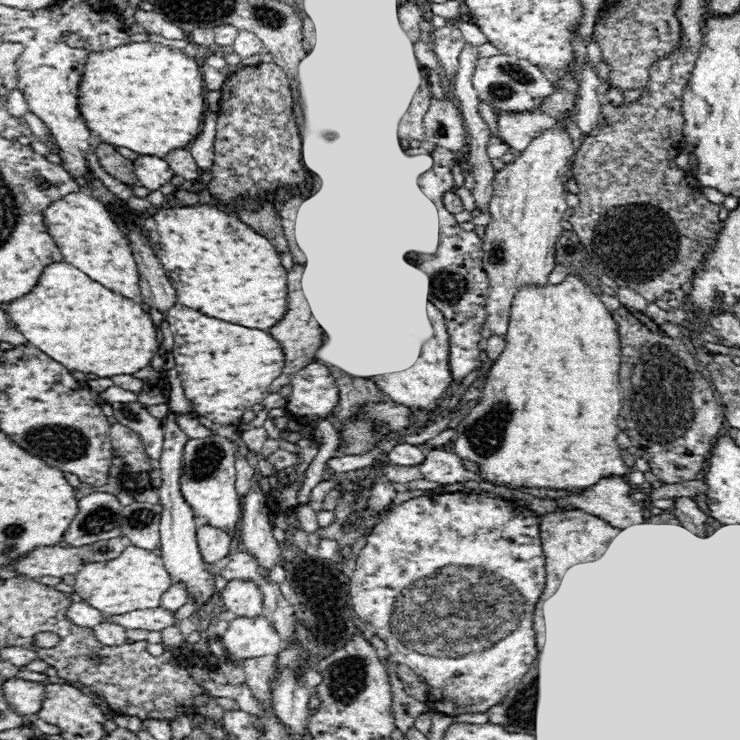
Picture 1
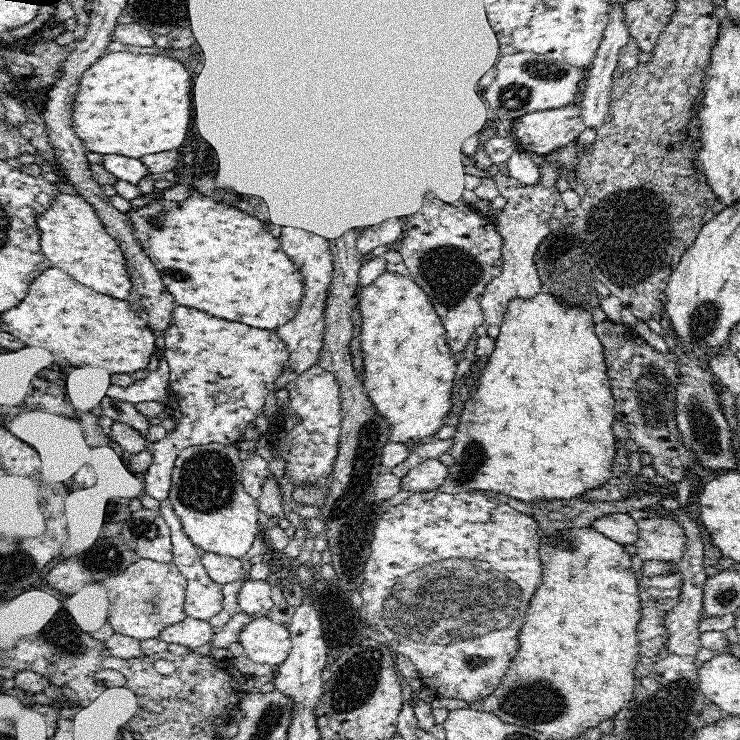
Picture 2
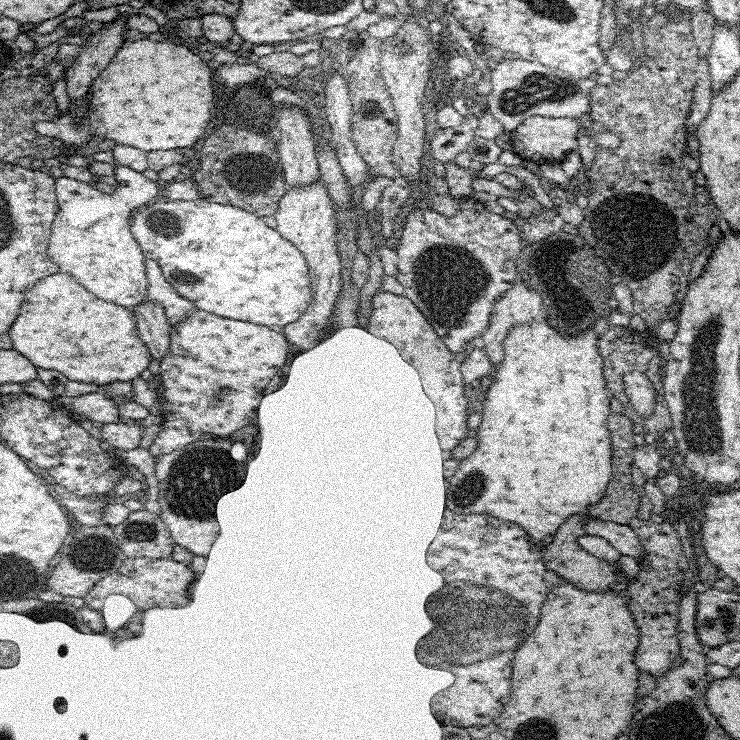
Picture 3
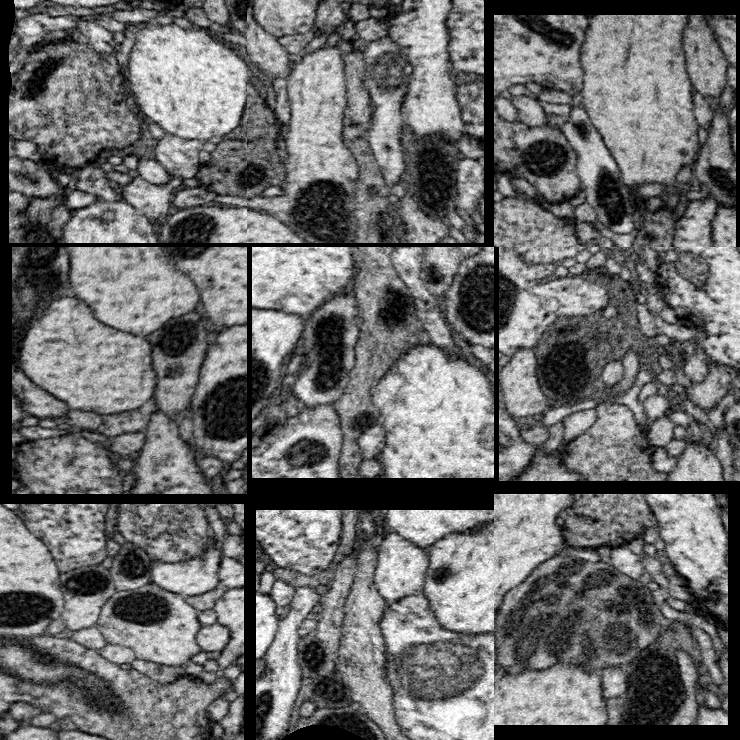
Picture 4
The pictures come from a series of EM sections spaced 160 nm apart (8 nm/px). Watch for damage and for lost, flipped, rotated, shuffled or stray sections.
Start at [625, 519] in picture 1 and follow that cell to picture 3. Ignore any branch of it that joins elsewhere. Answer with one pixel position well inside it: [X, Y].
[622, 537]

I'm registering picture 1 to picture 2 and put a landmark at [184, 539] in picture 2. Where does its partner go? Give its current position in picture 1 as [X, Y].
[176, 526]

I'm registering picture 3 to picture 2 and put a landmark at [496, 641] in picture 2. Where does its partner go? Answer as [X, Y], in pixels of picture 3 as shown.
[503, 657]

